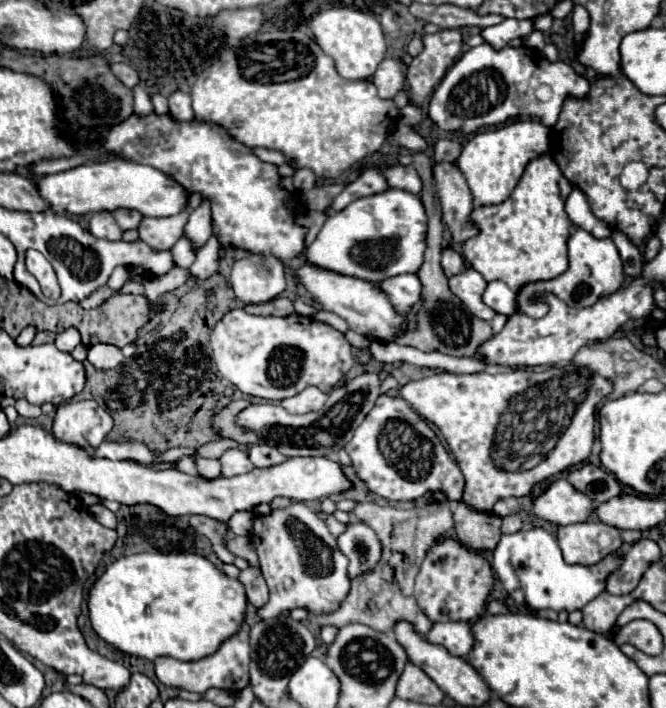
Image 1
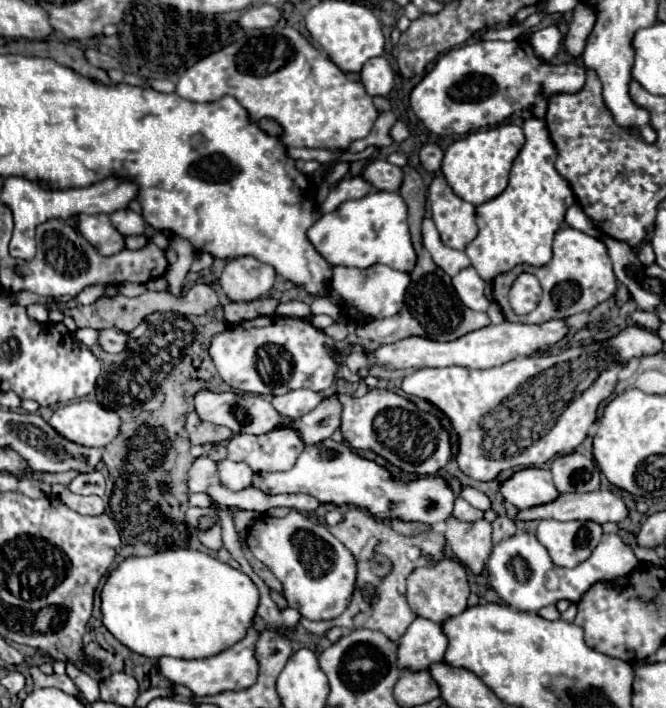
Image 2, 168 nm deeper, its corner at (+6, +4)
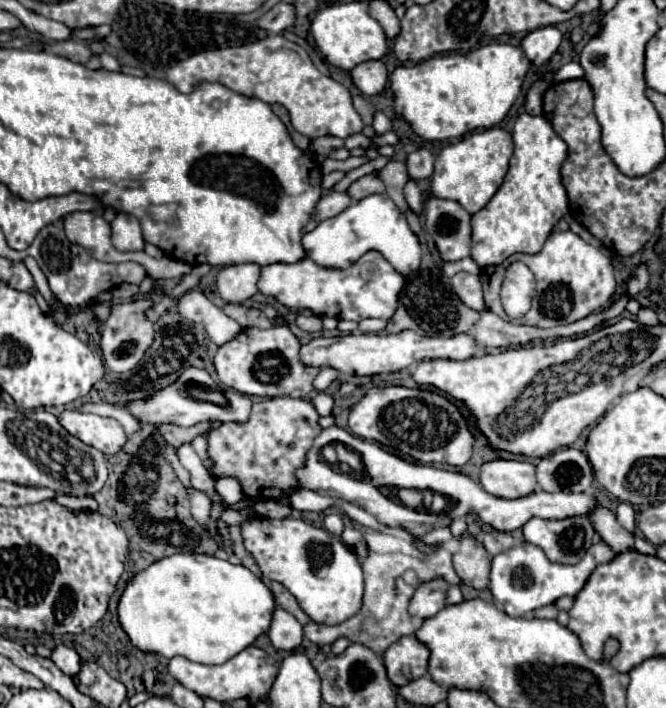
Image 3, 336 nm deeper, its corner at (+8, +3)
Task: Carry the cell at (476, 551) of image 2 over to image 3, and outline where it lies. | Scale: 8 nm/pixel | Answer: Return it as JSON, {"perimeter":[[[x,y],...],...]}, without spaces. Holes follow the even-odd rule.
{"perimeter":[[[464,535],[460,539],[460,551],[458,555],[454,555],[454,569],[458,573],[458,577],[474,587],[474,589],[486,589],[488,587],[488,575],[490,575],[490,555],[486,553],[484,545],[470,537]]]}

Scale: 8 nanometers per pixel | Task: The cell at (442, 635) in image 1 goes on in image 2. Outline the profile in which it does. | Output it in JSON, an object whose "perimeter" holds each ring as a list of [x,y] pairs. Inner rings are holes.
{"perimeter":[[[416,618],[398,648],[400,668],[426,670],[432,662],[444,660],[448,648],[448,636],[442,630],[442,624],[436,624],[426,618]]]}

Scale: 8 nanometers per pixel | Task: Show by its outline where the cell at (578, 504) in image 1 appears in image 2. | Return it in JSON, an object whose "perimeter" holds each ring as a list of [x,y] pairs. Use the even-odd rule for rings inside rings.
{"perimeter":[[[526,468],[516,472],[510,480],[500,486],[500,492],[506,502],[514,504],[520,510],[550,504],[560,496],[552,482],[550,470],[542,468]]]}

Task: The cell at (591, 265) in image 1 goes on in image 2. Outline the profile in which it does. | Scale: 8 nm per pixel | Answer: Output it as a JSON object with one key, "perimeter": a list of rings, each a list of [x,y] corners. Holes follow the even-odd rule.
{"perimeter":[[[560,228],[554,236],[554,258],[542,266],[542,268],[528,268],[526,264],[516,266],[512,272],[506,272],[504,276],[498,276],[494,280],[494,300],[500,304],[504,316],[512,322],[530,322],[530,324],[540,324],[550,318],[568,318],[584,310],[592,310],[600,302],[608,300],[616,290],[616,276],[612,272],[612,262],[608,256],[608,250],[598,238],[592,238],[576,228]],[[530,272],[534,274],[544,290],[542,302],[538,308],[526,316],[516,316],[508,304],[508,290],[512,282],[522,274]]]}

